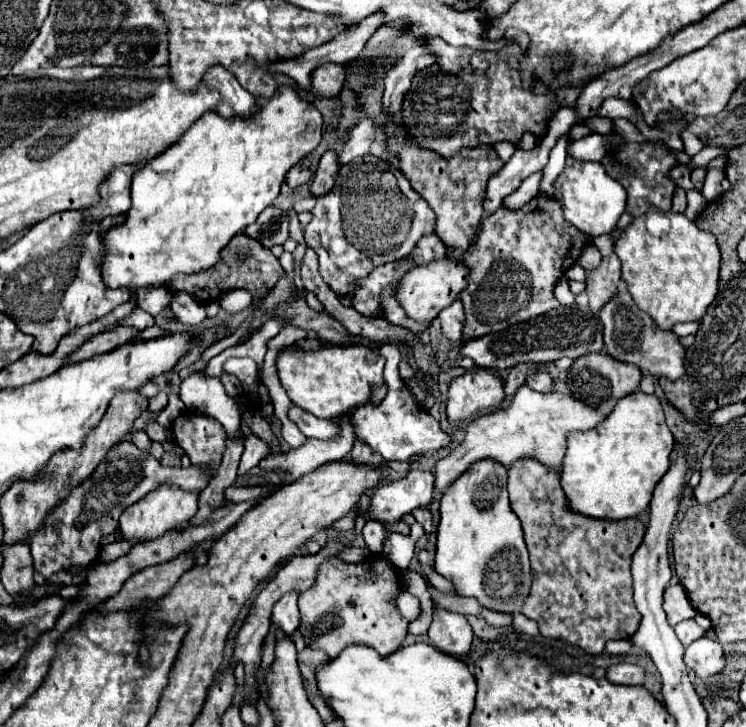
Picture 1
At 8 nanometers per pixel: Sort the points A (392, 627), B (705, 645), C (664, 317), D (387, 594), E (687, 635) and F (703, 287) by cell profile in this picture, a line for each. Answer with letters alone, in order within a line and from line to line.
A D
B
C F
E

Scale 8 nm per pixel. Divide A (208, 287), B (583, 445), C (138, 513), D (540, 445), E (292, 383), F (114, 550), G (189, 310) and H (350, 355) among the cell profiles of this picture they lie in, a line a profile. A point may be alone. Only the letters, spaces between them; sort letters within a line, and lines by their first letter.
A
B
C
D
E H
F
G

